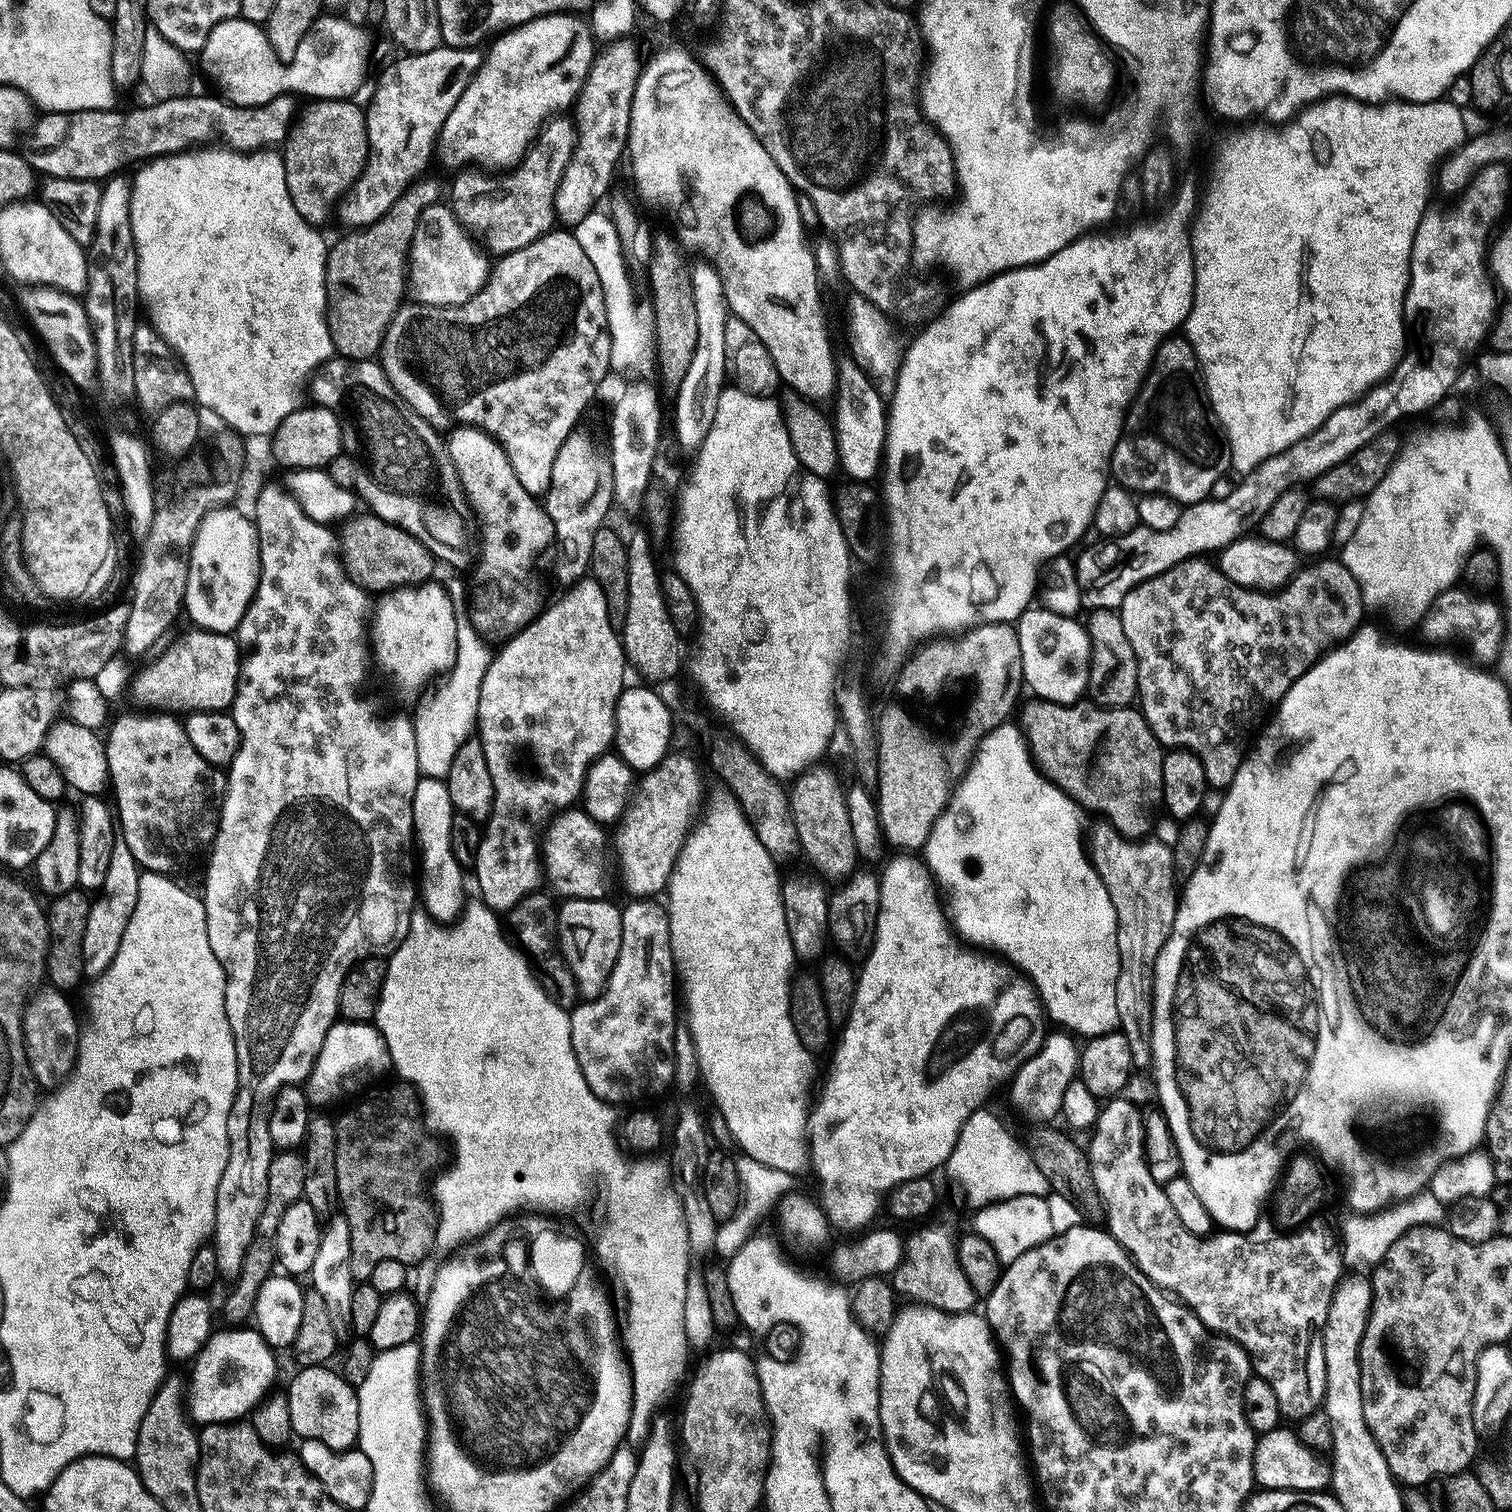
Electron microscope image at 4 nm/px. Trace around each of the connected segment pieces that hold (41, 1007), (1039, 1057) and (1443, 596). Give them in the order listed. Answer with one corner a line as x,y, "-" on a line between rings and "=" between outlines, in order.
44,986
29,1000
24,1010
24,1049
32,1076
41,1089
55,1089
72,1075
81,1035
82,1027
76,1022
76,1012
65,993
=
1055,1030
1040,1044
1040,1049
1015,1069
1011,1077
1012,1100
1020,1108
1025,1108
1036,1122
1052,1122
1064,1107
1066,1090
1077,1079
1080,1070
1080,1050
1075,1035
1064,1030
=
1453,586
1445,592
1440,592
1418,625
1418,632
1432,643
1429,645
1465,644
1472,651
1471,659
1480,666
1495,665
1499,661
1500,645
1504,642
1505,631
1506,621
1502,615
1501,605
1497,601
1495,604
1492,600
1471,596
1470,593
1463,592
1460,586

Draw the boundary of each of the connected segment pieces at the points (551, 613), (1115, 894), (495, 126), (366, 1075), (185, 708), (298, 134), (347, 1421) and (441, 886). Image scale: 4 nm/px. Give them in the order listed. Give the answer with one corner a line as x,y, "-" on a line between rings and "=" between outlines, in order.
581,578
564,592
565,596
554,604
549,603
532,623
517,632
511,640
503,645
499,653
493,655
486,676
482,678
480,697
478,698
478,739
482,742
482,750
486,754
486,766
490,766
490,778
494,782
494,798
492,813
488,816
482,828
480,849
476,858
474,875
476,884
480,887
479,899
497,913
507,913
520,901
523,896
530,896
542,884
542,860
538,855
538,837
542,829
551,821
552,817
561,810
577,803
578,797
584,791
584,775
598,757
605,755
613,747
616,739
616,703
621,692
624,691
623,672
626,667
626,657
621,637
610,626
610,618
606,618
606,598
602,598
602,590
598,582
591,578
=
1100,822
1092,832
1090,859
1114,902
1116,941
1120,973
1116,979
1118,1031
1130,1042
1133,1069
1152,1067
1152,989
1156,979
1156,959
1174,926
1177,884
1172,879
1172,850
1167,843
1153,838
1129,840
1111,824
=
549,14
497,35
491,41
492,49
488,54
485,53
480,69
469,81
462,98
446,118
436,141
435,155
448,163
452,170
464,168
464,158
494,158
494,162
504,160
506,170
508,156
513,162
514,158
523,160
537,137
532,130
534,126
538,126
538,118
542,118
542,114
546,114
546,110
554,104
561,104
565,110
571,109
588,71
592,69
594,37
591,27
580,20
583,19
576,14
=
368,1022
333,1023
306,1081
308,1099
315,1105
328,1106
324,1104
332,1104
335,1100
366,1087
384,1071
387,1073
389,1068
388,1048
375,1026
=
191,630
180,636
153,664
148,664
130,684
130,696
142,702
155,702
159,713
191,714
193,712
223,712
231,709
236,699
236,683
240,677
241,649
231,635
222,632
=
351,99
343,100
318,100
307,113
302,111
295,117
294,123
288,131
288,136
282,143
282,155
284,158
284,169
286,170
286,190
290,190
290,202
294,202
294,210
298,210
298,214
302,214
302,218
306,223
313,226
320,226
320,223
327,218
328,215
333,215
334,209
337,207
338,201
343,197
344,193
352,187
352,183
359,178
364,169
364,165
368,163
368,118
363,107
352,104
=
304,1366
288,1384
286,1397
292,1431
305,1440
322,1442
334,1452
355,1449
358,1444
357,1389
341,1378
339,1371
328,1366
=
421,778
414,790
412,803
412,831
414,844
420,847
420,876
418,875
418,896
423,911
437,922
452,922
464,911
465,869
454,858
450,846
450,822
454,809
450,802
447,783
440,778

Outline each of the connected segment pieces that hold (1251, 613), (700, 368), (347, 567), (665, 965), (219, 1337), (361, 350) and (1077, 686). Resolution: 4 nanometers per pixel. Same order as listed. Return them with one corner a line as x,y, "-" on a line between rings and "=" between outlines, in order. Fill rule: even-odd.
1193,558
1170,566
1170,570
1166,570
1162,574
1154,574
1154,578
1143,580
1141,584
1129,590
1126,598
1122,598
1118,611
1122,618
1122,626
1126,629
1126,638
1130,638
1130,646
1134,646
1134,654
1138,662
1139,711
1144,713
1146,722
1154,735
1160,732
1160,736
1164,736
1164,740
1172,740
1172,750
1178,750
1181,744
1192,744
1192,749
1200,748
1200,753
1204,752
1202,760
1208,760
1208,768
1204,771
1205,778
1212,776
1212,780
1216,780
1216,789
1227,789
1228,785
1224,780
1231,784
1234,774
1238,774
1240,764
1250,747
1249,741
1246,742
1244,739
1247,738
1248,732
1255,733
1257,731
1258,725
1265,719
1264,712
1271,713
1283,700
1285,694
1290,690
1290,686
1294,686
1294,682
1298,682
1298,678
1302,678
1302,674
1309,672
1316,665
1316,661
1329,649
1347,640
1357,628
1361,627
1363,620
1360,619
1366,616
1366,609
1358,582
1339,559
1324,559
1328,558
1320,558
1309,563
1312,564
1309,568
1301,567
1285,587
1279,589
1275,594
1269,594
1264,590
1239,588
1234,582
1230,582
1230,578
1226,578
1220,573
1219,567
1216,567
1213,561
1212,564
1208,561
1211,559
=
696,262
691,265
692,269
692,298
694,300
694,314
700,321
697,328
700,340
700,356
696,358
696,364
691,364
696,368
692,376
692,388
684,388
684,400
674,400
680,405
680,434
674,438
675,443
684,440
684,444
696,444
696,440
706,438
707,431
710,430
711,420
714,418
715,404
719,397
721,388
726,384
726,322
730,315
728,301
724,298
724,287
720,281
720,275
715,268
707,262
-
700,376
704,376
704,384
700,384
-
700,384
700,388
696,388
=
355,515
343,521
338,532
338,556
348,577
369,594
383,594
395,588
415,586
433,579
434,558
418,538
391,519
=
636,898
633,904
623,905
620,917
622,918
622,950
618,950
618,962
608,979
606,990
597,996
595,1000
584,1000
577,1003
570,1012
570,1038
574,1046
574,1054
578,1058
578,1066
586,1078
586,1086
594,1090
594,1094
607,1104
619,1106
628,1104
631,1100
640,1100
643,1096
656,1096
664,1087
673,1083
672,1054
670,1045
672,1043
673,1029
678,1023
678,1017
672,1006
672,980
674,984
674,965
672,963
672,949
669,946
668,914
663,903
655,904
657,901
652,898
=
232,1326
227,1330
229,1332
213,1331
210,1339
205,1342
204,1349
190,1364
192,1380
190,1376
190,1387
186,1392
186,1407
191,1419
200,1426
236,1422
247,1417
269,1395
268,1387
276,1380
277,1353
264,1341
262,1334
252,1326
=
427,175
412,180
394,204
373,223
351,229
336,245
333,243
328,249
328,260
324,264
324,285
328,299
326,315
332,347
337,357
345,356
348,362
371,360
377,355
376,351
379,353
383,349
386,330
396,317
396,311
402,306
404,292
406,296
408,257
418,218
421,211
426,210
426,206
439,203
441,199
439,182
=
1032,606
1014,624
1022,651
1024,684
1054,704
1072,704
1087,693
1092,643
1085,625
1077,622
1073,617
1054,614
1043,606

